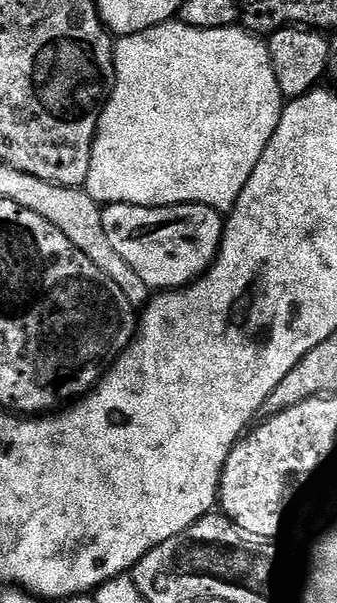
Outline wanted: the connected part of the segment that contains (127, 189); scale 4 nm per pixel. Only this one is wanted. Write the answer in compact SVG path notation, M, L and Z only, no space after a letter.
M170 21L155 25L151 29L143 29L134 35L120 36L113 48L111 90L95 119L93 148L89 154L89 172L83 190L98 205L126 203L136 207L170 207L180 203L198 203L218 209L228 208L236 199L237 192L247 181L249 174L255 169L281 116L282 106L283 96L275 81L275 73L271 69L271 57L266 40L254 32L237 25L223 29L195 29L180 21Z

